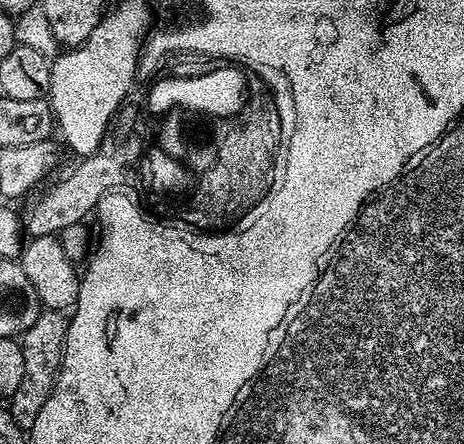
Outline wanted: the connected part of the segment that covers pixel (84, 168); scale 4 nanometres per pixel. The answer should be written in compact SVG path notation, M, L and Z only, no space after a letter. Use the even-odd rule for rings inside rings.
M122 112L110 124L109 130L105 133L104 139L99 147L91 154L88 154L77 165L77 170L70 175L66 181L50 187L49 191L38 201L37 206L27 217L27 233L30 238L39 236L51 236L60 234L62 229L71 227L71 223L82 223L85 216L92 214L101 202L101 198L109 193L112 188L119 187L125 177L133 169L131 163L135 160L142 160L141 137L137 134L137 125L129 113Z

